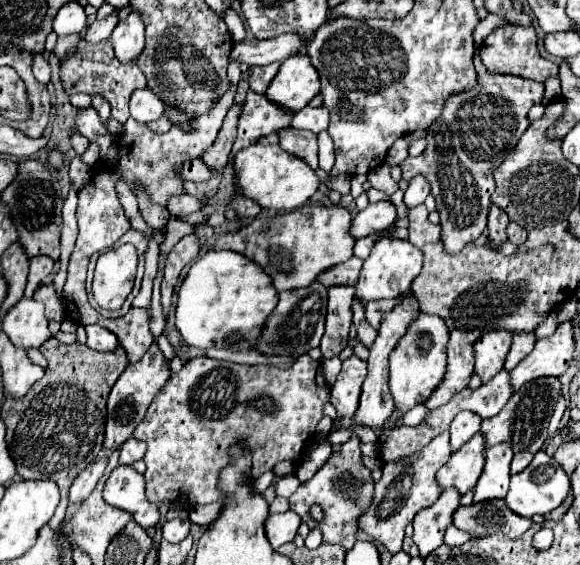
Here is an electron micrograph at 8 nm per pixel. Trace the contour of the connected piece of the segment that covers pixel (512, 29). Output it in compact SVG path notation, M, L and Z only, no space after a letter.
M504 24L500 28L496 28L482 44L480 48L480 58L484 62L484 66L490 72L498 72L498 74L516 74L528 80L536 80L536 82L546 82L552 76L558 76L558 66L548 60L542 58L540 50L538 50L538 38L536 38L536 30L532 26L522 28L516 24Z

